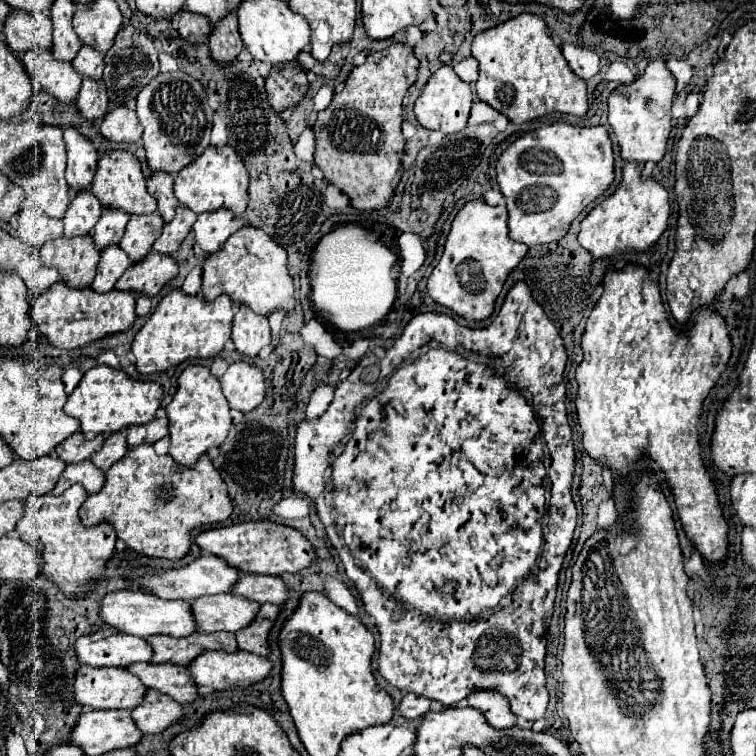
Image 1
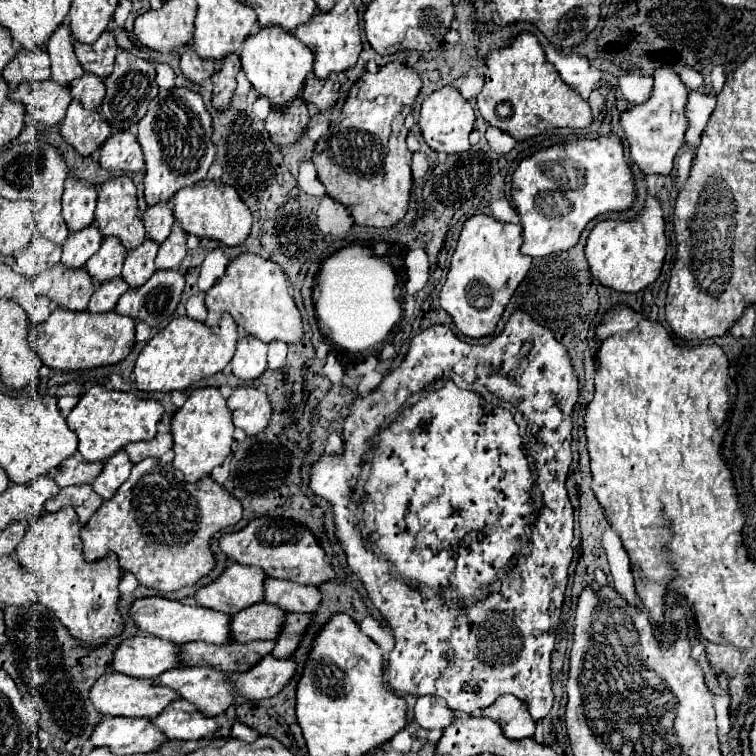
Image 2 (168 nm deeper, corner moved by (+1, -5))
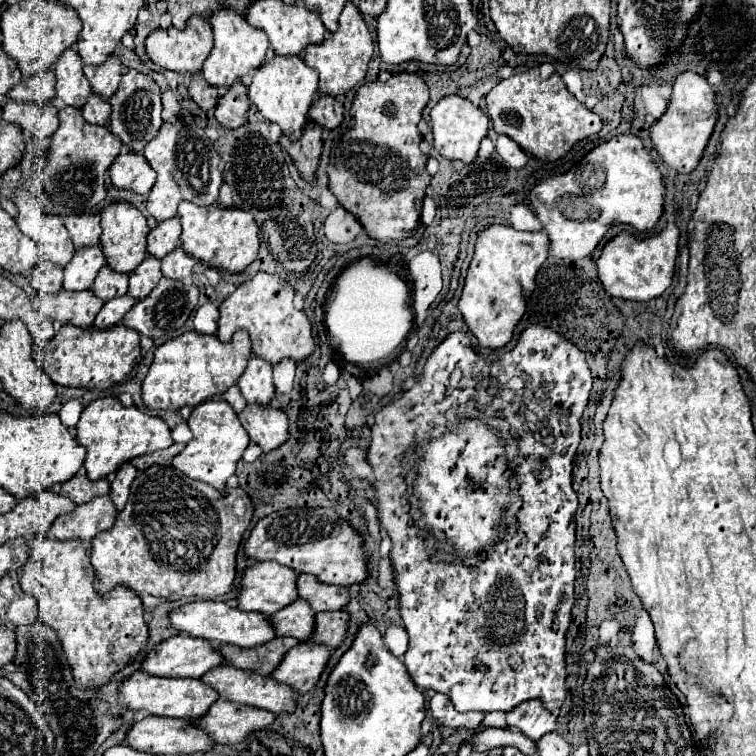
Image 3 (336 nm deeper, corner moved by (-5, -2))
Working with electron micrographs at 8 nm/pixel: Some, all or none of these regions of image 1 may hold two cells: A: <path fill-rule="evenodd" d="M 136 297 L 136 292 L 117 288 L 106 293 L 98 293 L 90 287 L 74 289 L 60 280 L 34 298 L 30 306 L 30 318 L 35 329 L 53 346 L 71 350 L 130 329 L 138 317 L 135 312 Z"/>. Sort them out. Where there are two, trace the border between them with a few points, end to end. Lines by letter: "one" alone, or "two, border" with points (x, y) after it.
A: one

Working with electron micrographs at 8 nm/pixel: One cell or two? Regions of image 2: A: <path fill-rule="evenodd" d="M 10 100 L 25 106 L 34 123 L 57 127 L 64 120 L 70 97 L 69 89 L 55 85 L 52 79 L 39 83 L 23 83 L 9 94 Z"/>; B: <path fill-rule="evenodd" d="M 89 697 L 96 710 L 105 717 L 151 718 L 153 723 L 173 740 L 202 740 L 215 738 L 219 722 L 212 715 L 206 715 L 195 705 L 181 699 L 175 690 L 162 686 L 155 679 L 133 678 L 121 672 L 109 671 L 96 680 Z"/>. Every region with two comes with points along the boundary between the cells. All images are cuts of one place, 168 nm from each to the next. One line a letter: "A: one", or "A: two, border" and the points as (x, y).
A: one
B: two, border (180, 699), (175, 700), (153, 719)

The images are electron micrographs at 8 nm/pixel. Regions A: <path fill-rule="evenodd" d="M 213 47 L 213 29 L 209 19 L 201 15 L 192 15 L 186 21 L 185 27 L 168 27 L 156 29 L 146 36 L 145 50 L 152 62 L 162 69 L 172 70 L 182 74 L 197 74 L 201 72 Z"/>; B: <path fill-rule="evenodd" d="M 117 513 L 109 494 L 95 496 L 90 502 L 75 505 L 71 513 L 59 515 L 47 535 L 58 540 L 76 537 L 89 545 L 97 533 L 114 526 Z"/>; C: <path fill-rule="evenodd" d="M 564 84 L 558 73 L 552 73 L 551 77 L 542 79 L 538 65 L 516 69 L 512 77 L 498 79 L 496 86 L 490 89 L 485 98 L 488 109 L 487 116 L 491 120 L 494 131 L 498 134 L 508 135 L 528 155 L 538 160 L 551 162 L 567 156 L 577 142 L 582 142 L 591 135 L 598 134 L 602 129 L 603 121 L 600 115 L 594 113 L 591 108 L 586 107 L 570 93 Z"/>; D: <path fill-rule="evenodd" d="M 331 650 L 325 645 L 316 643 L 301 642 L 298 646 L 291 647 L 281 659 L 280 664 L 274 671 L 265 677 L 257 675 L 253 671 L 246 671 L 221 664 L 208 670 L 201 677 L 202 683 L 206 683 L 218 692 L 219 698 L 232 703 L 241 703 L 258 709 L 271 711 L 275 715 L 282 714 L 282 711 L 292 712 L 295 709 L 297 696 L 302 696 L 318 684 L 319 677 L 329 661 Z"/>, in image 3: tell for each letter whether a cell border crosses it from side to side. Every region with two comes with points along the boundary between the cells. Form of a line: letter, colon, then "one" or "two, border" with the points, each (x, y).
A: one
B: one
C: one
D: two, border (267, 676), (280, 683), (284, 683), (297, 695)

